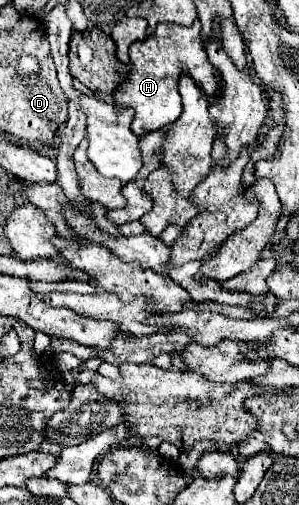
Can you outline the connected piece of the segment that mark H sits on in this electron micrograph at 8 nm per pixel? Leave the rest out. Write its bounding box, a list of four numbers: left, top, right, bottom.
[110,17,218,137]

